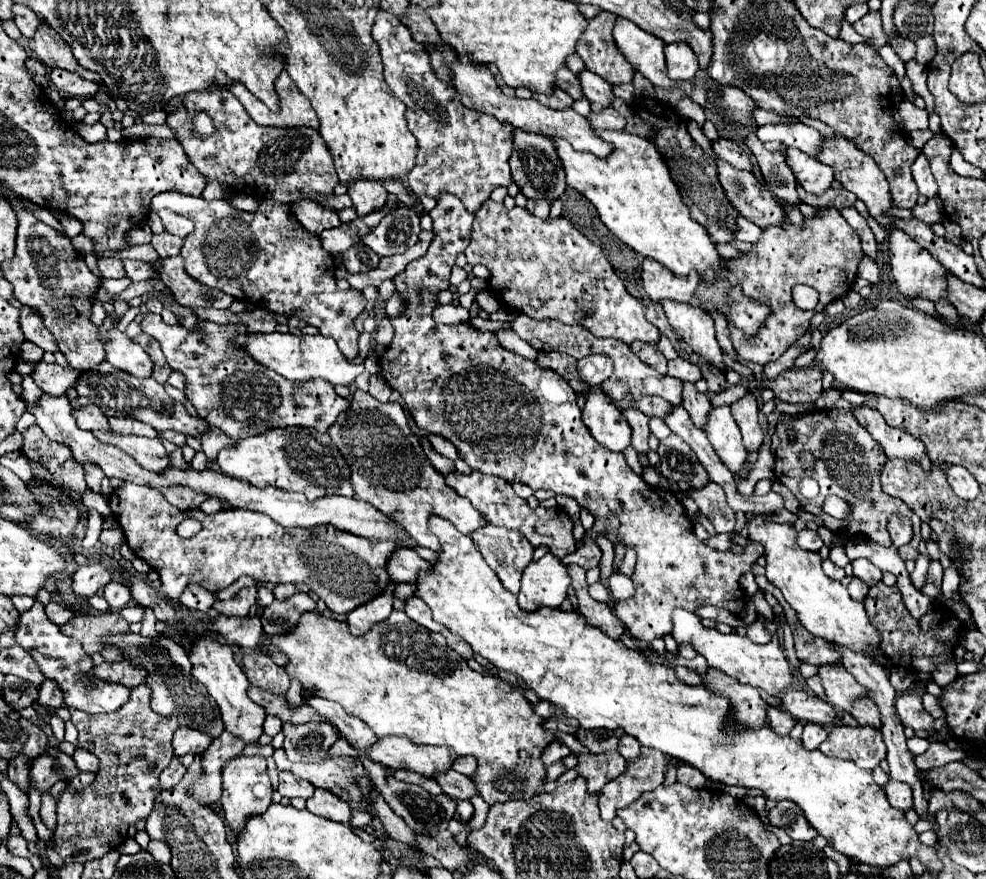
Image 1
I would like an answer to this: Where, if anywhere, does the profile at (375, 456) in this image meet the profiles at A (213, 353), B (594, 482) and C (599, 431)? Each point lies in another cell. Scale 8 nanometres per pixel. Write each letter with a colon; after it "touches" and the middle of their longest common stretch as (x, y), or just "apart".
A: touches (339, 415)
B: touches (406, 411)
C: apart

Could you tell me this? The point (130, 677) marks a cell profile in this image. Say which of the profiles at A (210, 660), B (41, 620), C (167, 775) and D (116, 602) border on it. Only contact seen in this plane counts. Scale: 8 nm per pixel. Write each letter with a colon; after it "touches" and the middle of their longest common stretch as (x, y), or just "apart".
A: apart
B: touches (109, 680)
C: apart
D: apart

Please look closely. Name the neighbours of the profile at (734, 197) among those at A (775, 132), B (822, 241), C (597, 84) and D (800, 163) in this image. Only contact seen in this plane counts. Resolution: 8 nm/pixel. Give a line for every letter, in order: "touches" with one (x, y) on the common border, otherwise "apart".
A: apart
B: touches (775, 224)
C: apart
D: apart

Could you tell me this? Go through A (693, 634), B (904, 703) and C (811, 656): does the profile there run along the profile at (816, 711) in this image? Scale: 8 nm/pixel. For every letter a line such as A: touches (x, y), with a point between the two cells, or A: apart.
A: touches (786, 690)
B: apart
C: apart

